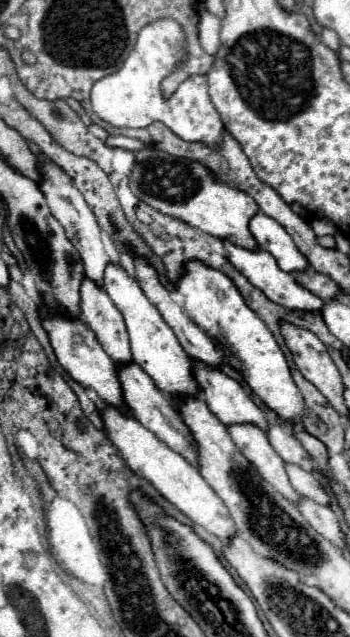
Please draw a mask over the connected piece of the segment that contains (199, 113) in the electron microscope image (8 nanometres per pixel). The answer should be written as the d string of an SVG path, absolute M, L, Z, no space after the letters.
M162 18L148 24L140 34L134 50L130 52L124 66L110 76L98 80L92 88L92 108L94 112L112 126L130 126L144 128L150 122L164 122L172 132L184 140L202 140L208 146L218 146L222 138L222 120L216 112L210 96L208 84L204 78L184 80L174 96L164 98L160 84L168 78L182 62L188 60L186 52L186 34L174 18Z

